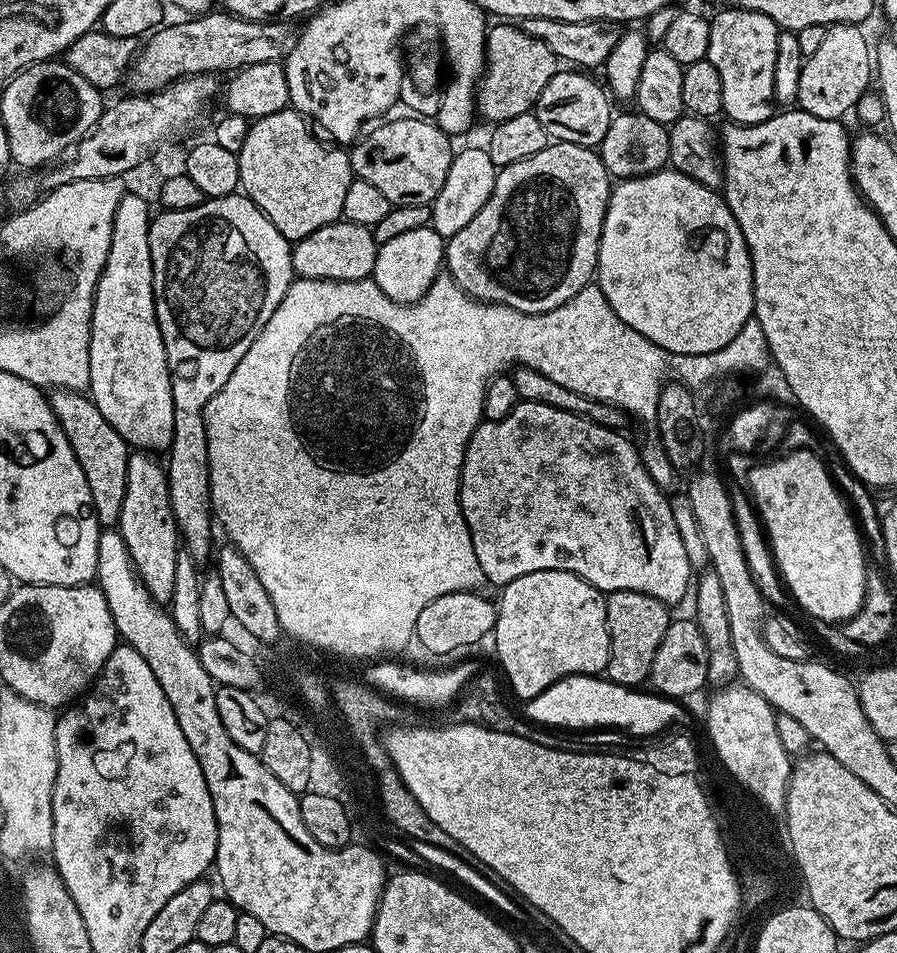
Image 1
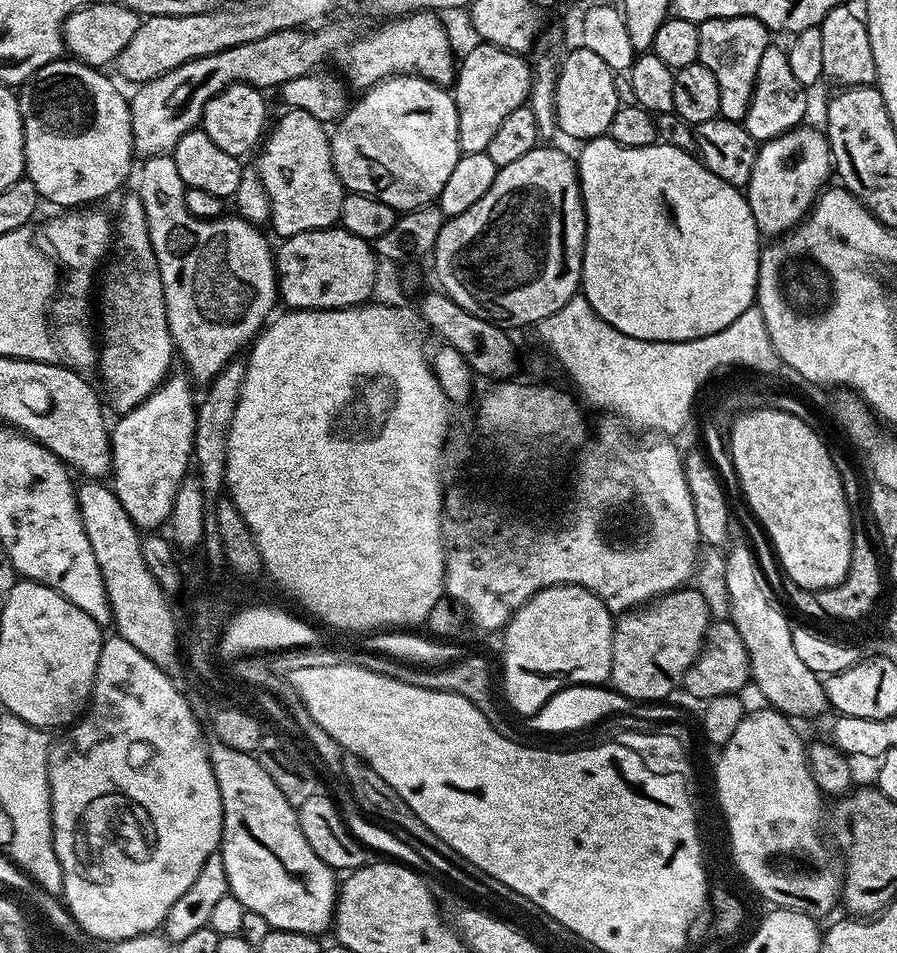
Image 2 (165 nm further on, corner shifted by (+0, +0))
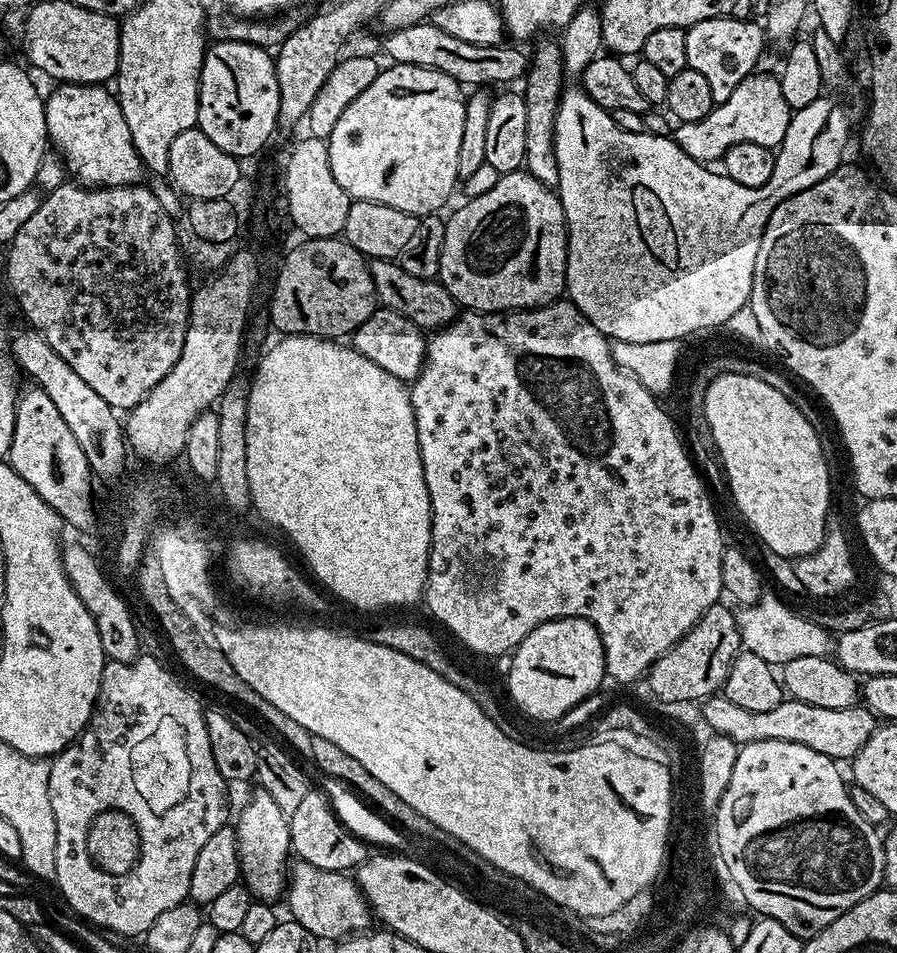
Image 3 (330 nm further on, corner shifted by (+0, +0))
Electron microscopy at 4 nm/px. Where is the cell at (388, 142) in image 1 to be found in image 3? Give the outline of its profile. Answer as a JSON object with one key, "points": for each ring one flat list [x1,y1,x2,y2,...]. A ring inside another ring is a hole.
{"points":[[409,64,385,67,378,78,346,106,342,118,338,118,338,126,328,135,330,170,334,170,338,186,342,186,352,200,382,202,417,218,439,213,452,191,455,188,457,191,461,179,458,154,466,117,465,101,466,92,461,84,438,70]]}

